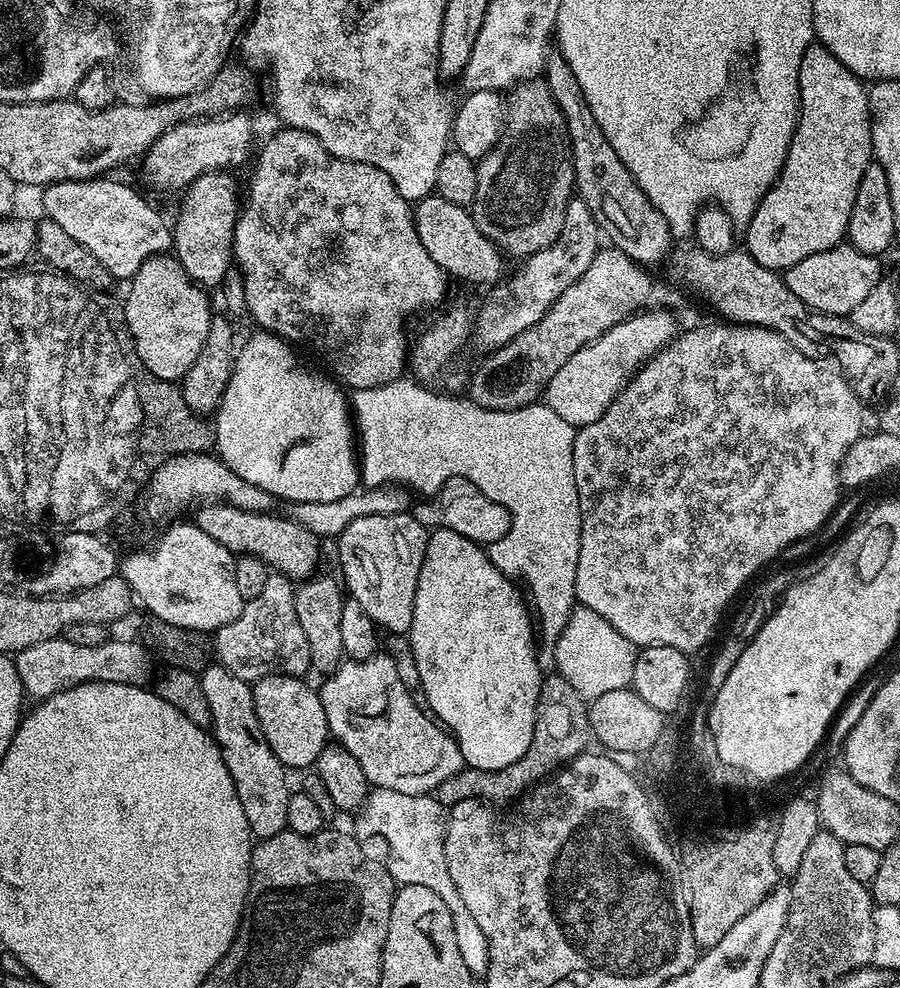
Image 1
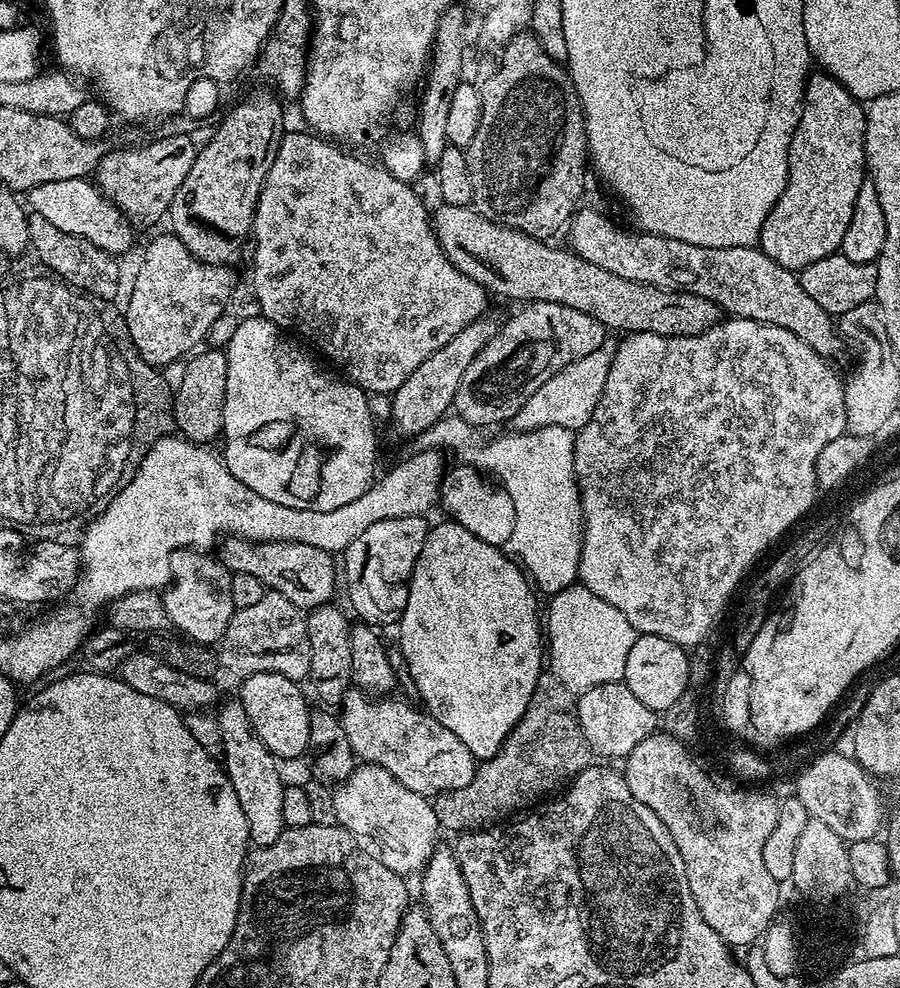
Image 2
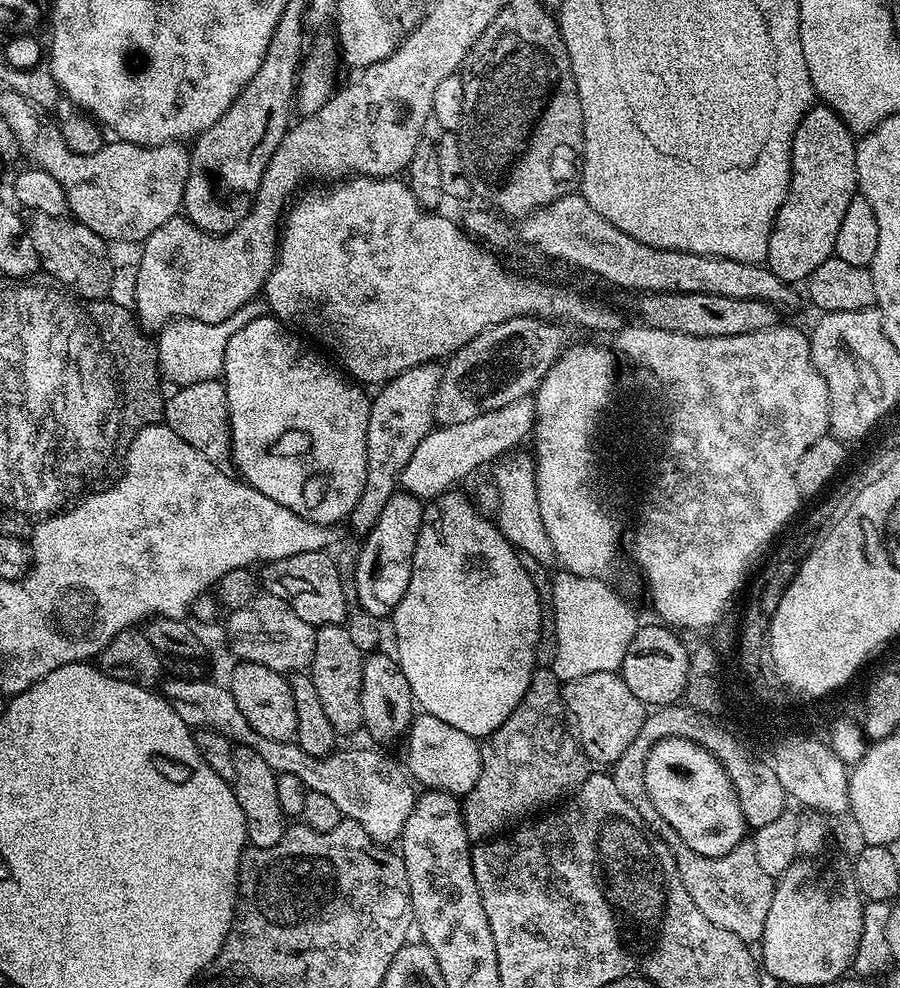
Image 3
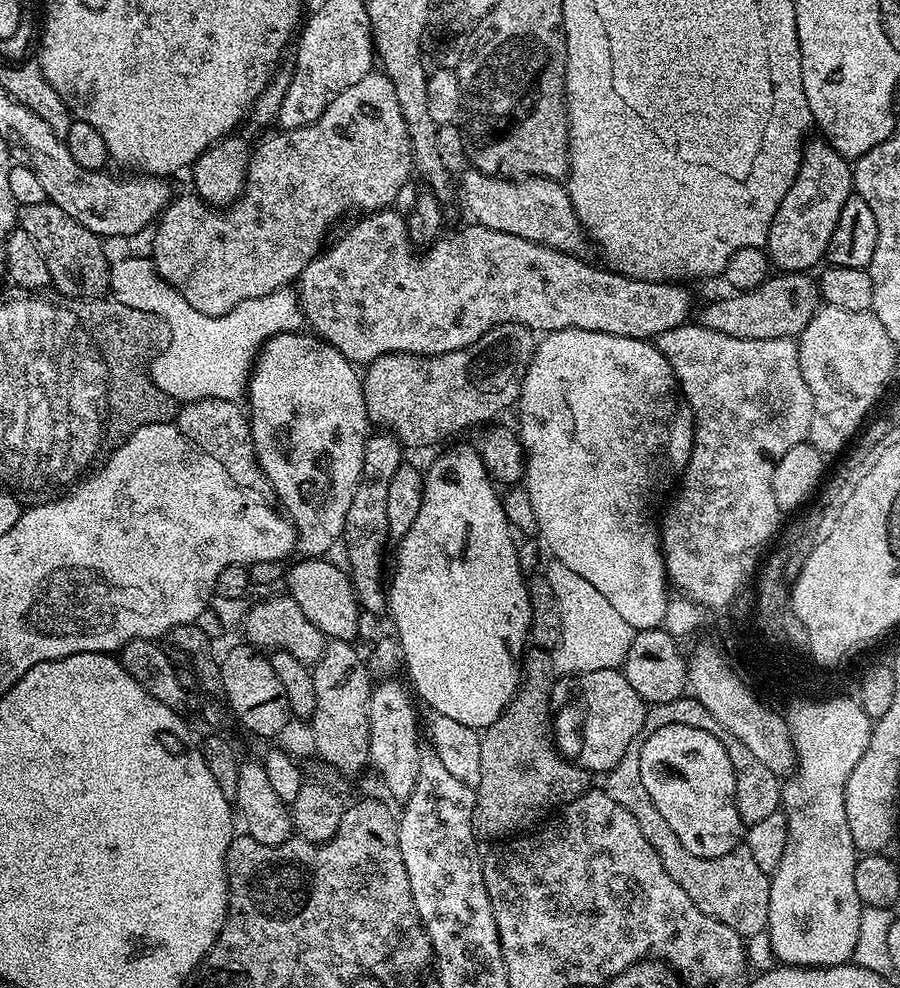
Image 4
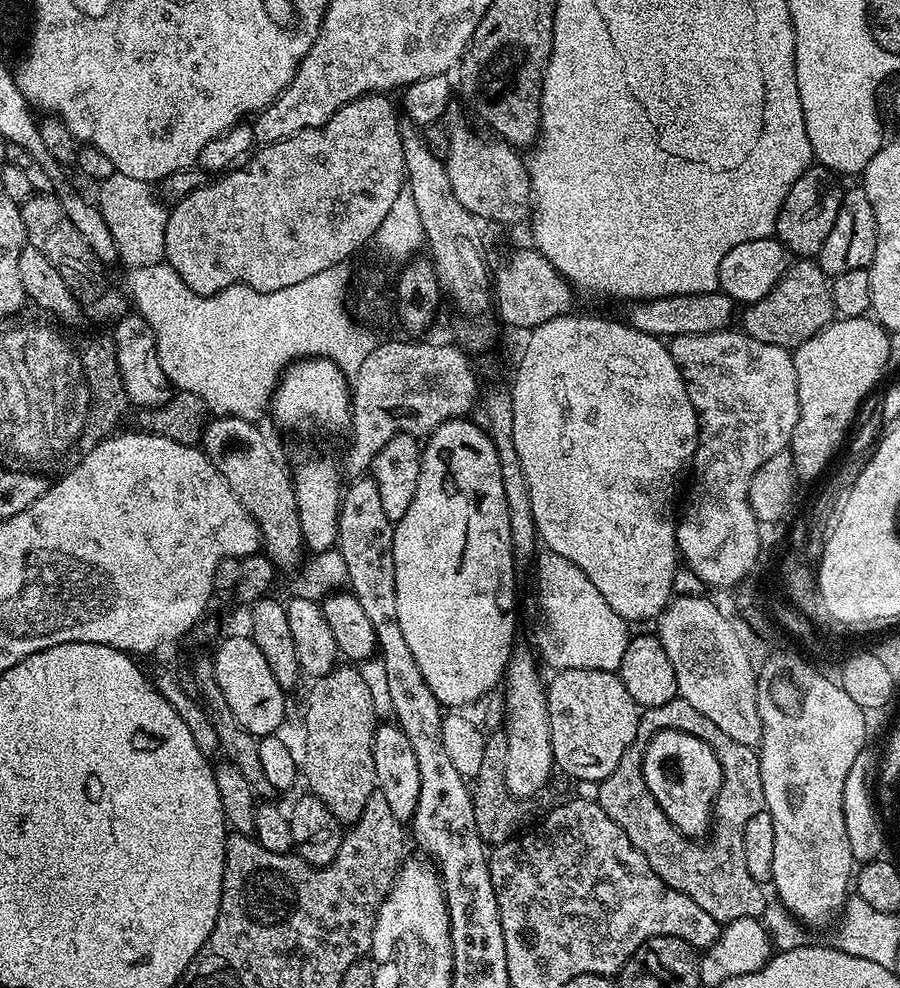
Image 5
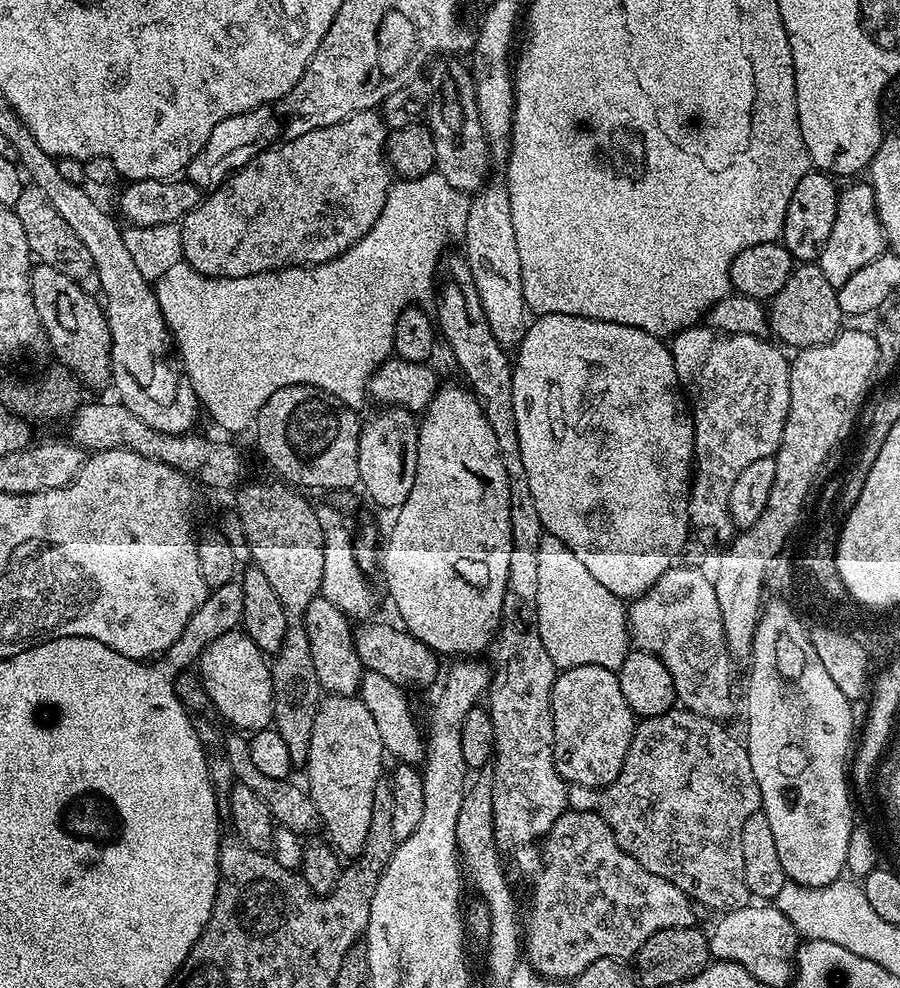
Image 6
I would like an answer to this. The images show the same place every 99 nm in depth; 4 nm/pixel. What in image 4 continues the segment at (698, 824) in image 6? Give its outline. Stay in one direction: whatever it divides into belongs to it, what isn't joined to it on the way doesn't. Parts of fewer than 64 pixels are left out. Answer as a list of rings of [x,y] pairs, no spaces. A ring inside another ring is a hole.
[[[685,694],[679,696],[674,702],[662,702],[661,704],[651,705],[644,719],[640,736],[648,737],[652,732],[658,730],[659,727],[670,723],[692,724],[694,727],[700,727],[702,730],[709,731],[715,738],[721,740],[722,746],[729,752],[730,760],[736,771],[737,810],[740,811],[740,816],[745,825],[762,822],[762,818],[781,811],[781,777],[775,776],[770,770],[770,766],[766,766],[766,762],[761,762],[753,752],[746,750],[746,746],[742,746],[742,742],[738,742],[738,738],[734,738],[734,734],[730,734],[730,730],[726,730],[722,726],[722,722],[718,722],[718,718],[714,718],[714,714],[710,714],[710,710],[706,710],[706,706],[702,706],[702,702],[698,702],[691,695]],[[641,741],[630,742],[626,754],[622,754],[620,761],[603,777],[603,791],[618,802],[618,806],[630,810],[634,814],[634,822],[646,834],[646,842],[658,850],[658,858],[662,858],[662,866],[666,866],[666,874],[690,894],[690,898],[710,918],[730,926],[739,936],[751,938],[765,931],[768,926],[768,907],[770,906],[770,886],[772,885],[769,873],[758,870],[758,862],[750,858],[750,850],[746,846],[739,846],[722,857],[700,858],[695,857],[683,848],[677,834],[670,830],[670,825],[663,821],[662,815],[654,802],[650,800],[646,787],[642,784],[642,773],[639,769]]]

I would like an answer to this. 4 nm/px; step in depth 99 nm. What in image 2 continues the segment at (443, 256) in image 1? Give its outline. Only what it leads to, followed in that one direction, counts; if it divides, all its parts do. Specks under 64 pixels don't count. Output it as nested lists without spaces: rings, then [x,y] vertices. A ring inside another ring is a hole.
[[[441,203],[439,207],[431,222],[444,257],[493,297],[505,296],[519,302],[558,302],[570,306],[570,310],[590,314],[590,318],[602,322],[605,330],[613,328],[619,334],[653,332],[663,336],[693,336],[721,323],[722,309],[710,302],[710,298],[618,278],[618,274],[586,262],[586,258],[567,247],[551,248],[547,239],[527,236],[494,222],[471,206]]]

